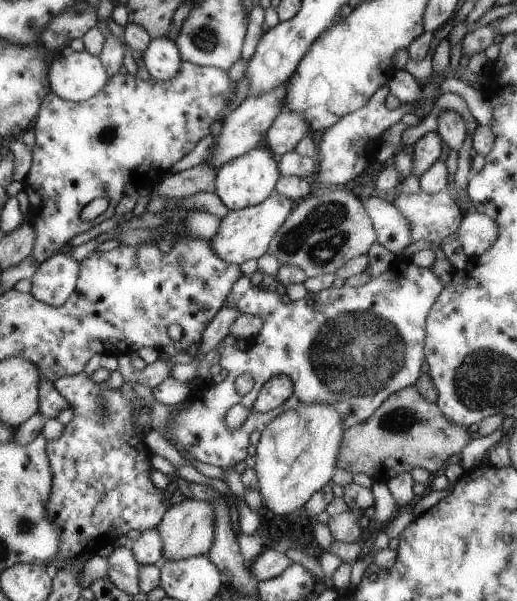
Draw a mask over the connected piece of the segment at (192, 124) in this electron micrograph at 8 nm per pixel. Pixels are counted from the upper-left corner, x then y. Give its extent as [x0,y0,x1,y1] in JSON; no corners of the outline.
[23,61,235,265]

